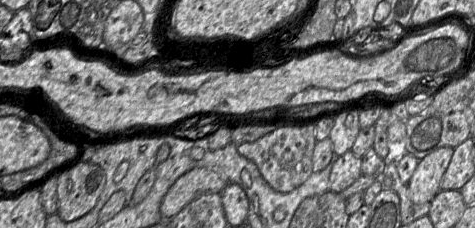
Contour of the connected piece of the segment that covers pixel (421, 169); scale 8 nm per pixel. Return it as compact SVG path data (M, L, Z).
M444 146L419 160L407 184L408 196L413 203L430 203L441 191L440 183L453 153L454 147Z

